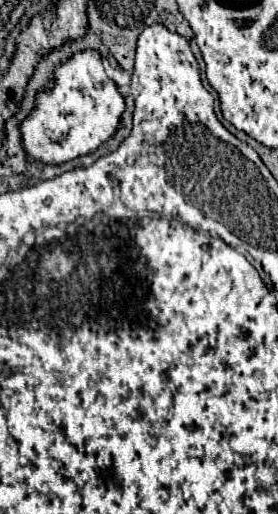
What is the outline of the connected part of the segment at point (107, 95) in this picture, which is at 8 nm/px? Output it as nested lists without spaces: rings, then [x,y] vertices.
[[[82,51],[56,67],[56,79],[50,91],[38,93],[38,105],[22,123],[22,143],[30,157],[42,163],[64,163],[78,155],[92,153],[110,139],[124,113],[124,99],[116,83],[104,73],[98,51]]]

